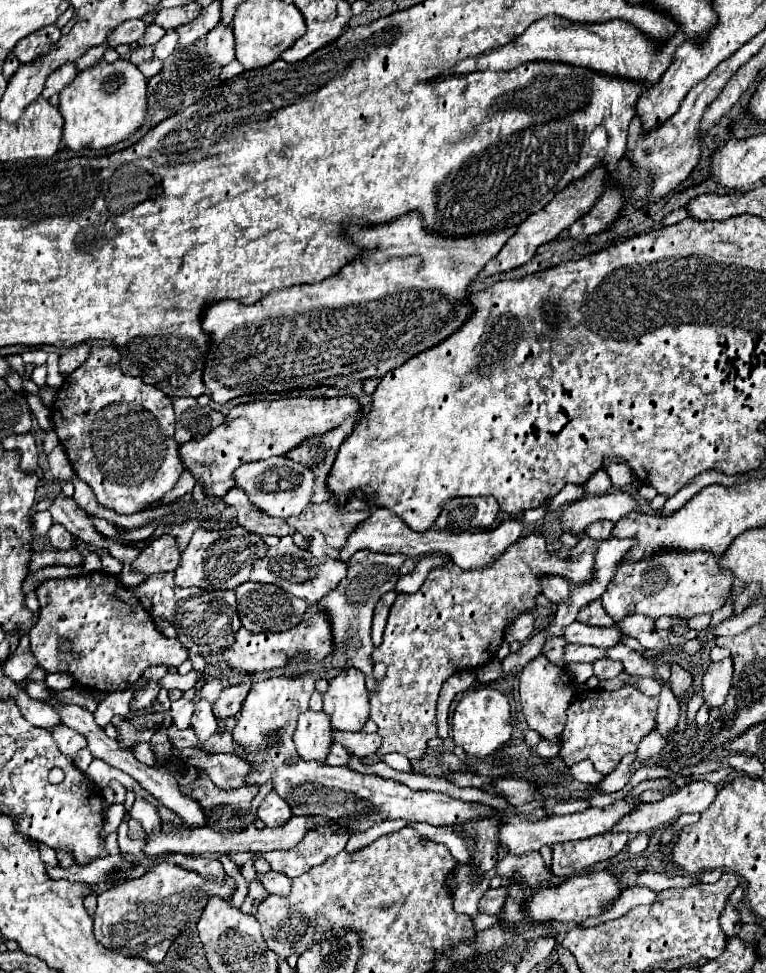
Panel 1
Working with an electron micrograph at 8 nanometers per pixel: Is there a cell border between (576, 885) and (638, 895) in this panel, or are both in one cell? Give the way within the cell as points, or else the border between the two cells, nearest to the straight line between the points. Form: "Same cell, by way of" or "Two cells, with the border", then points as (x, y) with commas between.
Two cells, with the border (581, 925), (584, 921), (602, 915), (603, 910), (609, 909), (612, 903), (615, 903), (615, 900), (621, 896), (625, 888)

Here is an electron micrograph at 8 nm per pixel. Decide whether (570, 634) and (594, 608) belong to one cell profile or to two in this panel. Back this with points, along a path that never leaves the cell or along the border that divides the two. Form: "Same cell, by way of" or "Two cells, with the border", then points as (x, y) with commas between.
Two cells, with the border (576, 621), (583, 624), (588, 624), (589, 626), (598, 627), (609, 627), (617, 624)

